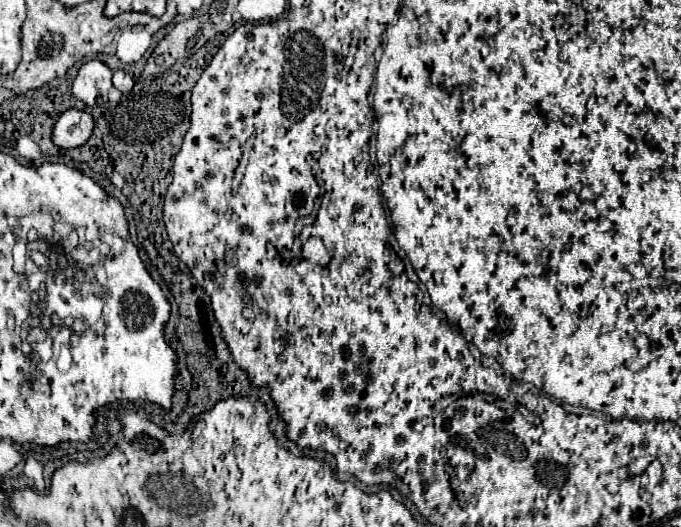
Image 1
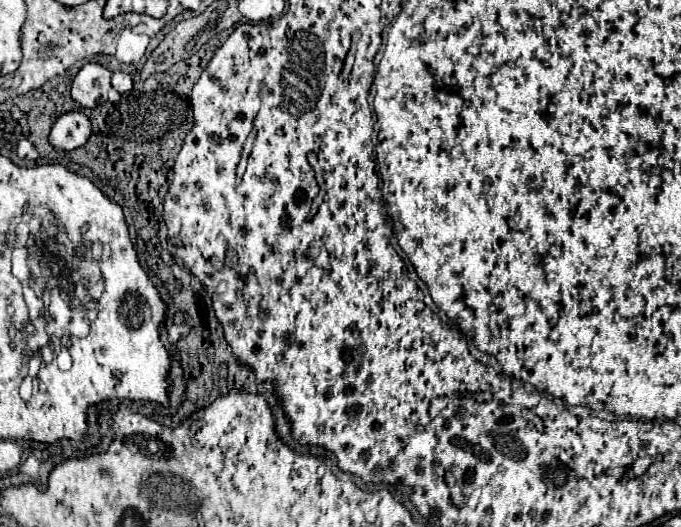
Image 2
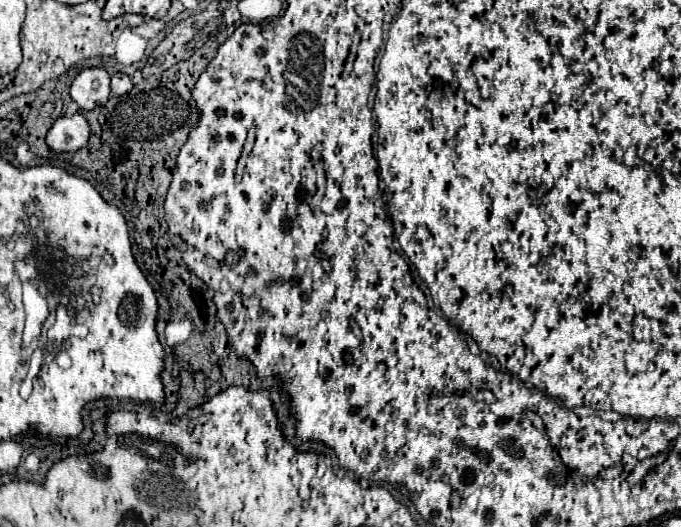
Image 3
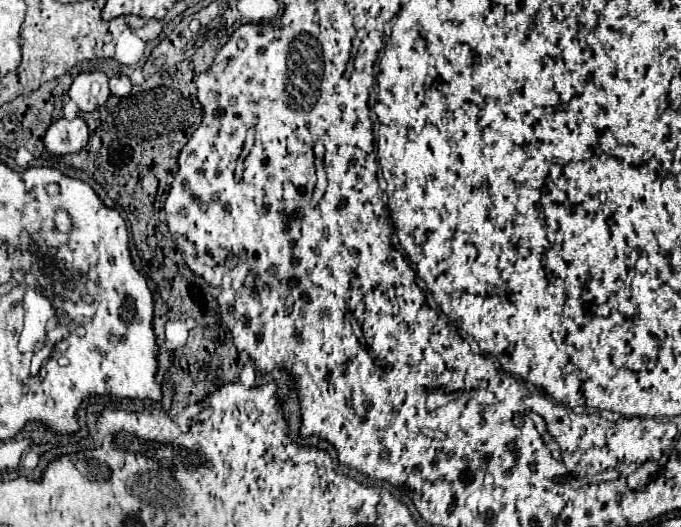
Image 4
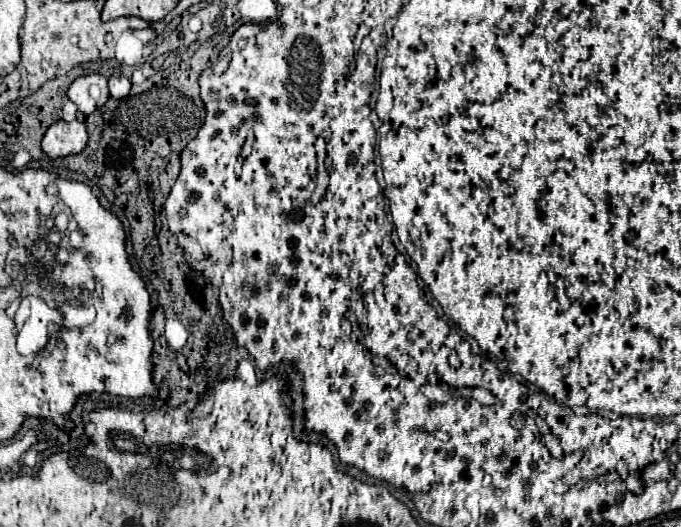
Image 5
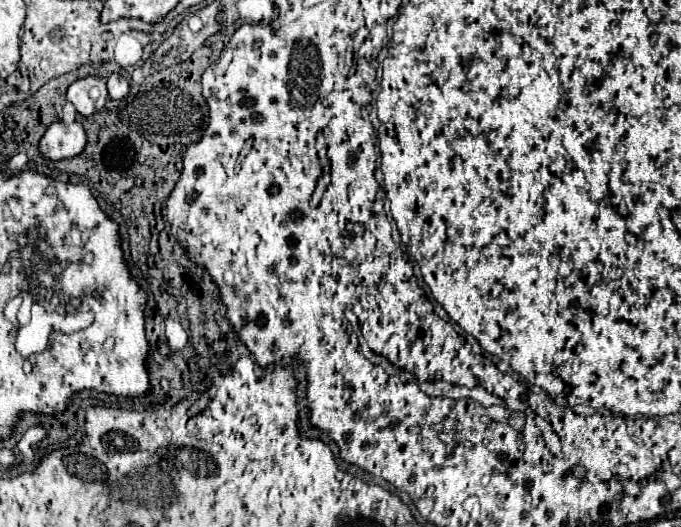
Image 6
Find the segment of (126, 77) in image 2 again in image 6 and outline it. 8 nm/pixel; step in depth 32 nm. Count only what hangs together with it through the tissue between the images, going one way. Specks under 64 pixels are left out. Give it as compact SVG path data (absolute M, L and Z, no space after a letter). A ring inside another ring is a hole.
M110 74L106 80L106 88L108 88L108 98L112 100L122 100L130 92L128 80L122 74Z

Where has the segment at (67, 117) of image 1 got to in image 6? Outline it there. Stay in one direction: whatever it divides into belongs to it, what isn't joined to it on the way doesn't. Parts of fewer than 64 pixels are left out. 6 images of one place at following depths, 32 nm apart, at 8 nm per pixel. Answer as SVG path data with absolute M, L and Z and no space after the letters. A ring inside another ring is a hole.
M54 122L42 136L38 150L44 158L56 162L78 156L86 146L86 132L78 122Z

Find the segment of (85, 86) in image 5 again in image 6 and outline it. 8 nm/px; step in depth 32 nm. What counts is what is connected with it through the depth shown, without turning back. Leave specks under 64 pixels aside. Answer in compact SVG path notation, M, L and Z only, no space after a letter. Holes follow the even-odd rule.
M80 78L74 84L70 84L66 92L66 100L76 108L78 114L90 118L96 112L100 112L108 100L106 82L102 78Z

